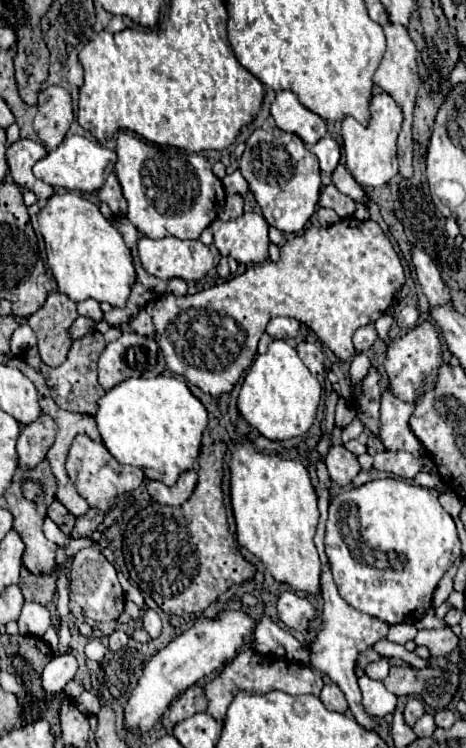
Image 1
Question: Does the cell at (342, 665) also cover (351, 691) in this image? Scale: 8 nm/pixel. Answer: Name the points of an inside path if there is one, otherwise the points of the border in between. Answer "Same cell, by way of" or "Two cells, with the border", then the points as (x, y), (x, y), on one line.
Same cell, by way of (344, 682)

